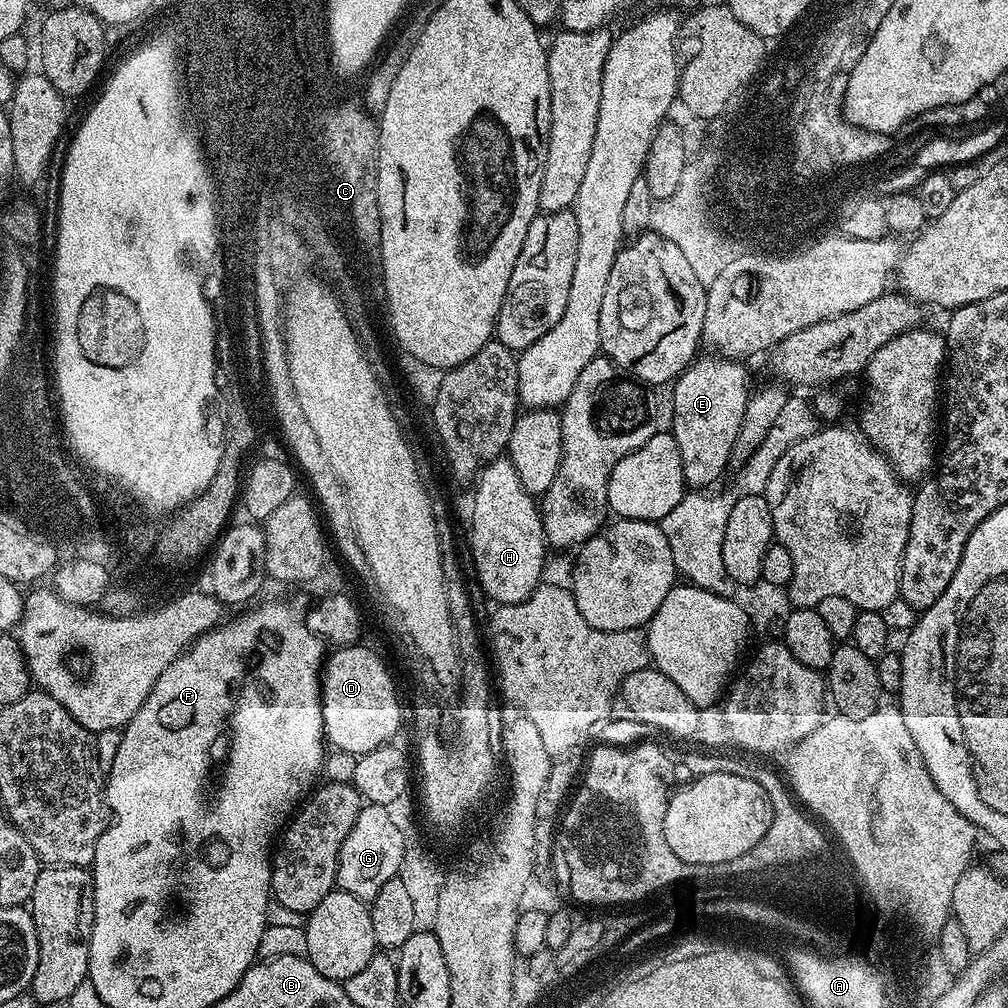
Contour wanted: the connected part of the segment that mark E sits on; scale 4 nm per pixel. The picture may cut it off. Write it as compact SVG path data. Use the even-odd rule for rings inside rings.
M719 354L701 355L692 361L672 388L672 437L678 442L682 454L682 474L685 485L692 490L704 490L724 471L729 471L730 454L746 414L750 387L748 372L741 361Z

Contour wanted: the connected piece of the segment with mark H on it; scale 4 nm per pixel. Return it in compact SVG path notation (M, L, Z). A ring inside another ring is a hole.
M507 458L489 460L481 467L475 481L476 493L472 496L472 564L476 567L476 580L480 588L496 600L497 605L518 604L531 597L542 583L544 572L544 527L537 501L522 486L514 466Z

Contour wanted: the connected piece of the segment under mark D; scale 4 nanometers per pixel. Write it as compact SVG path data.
M359 643L337 647L323 665L320 686L327 743L356 757L389 743L400 724L400 704L387 666L370 649L360 647Z

